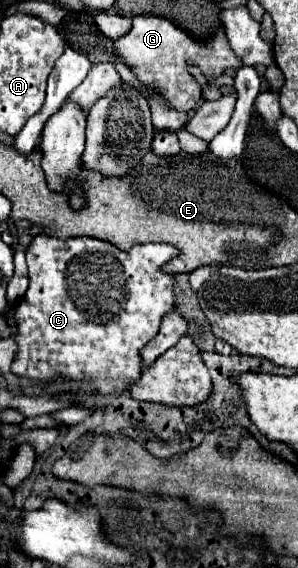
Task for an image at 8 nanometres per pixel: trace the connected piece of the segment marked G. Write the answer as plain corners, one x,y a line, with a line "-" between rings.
134,16
130,32
116,40
114,48
122,62
132,68
140,82
144,82
154,94
160,94
168,106
186,112
196,110
202,100
202,88
190,76
188,64
196,64
210,82
214,82
214,78
218,78
224,70
242,66
234,50
228,46
224,28
216,32
214,40
210,40
208,44
200,44
190,38
184,30
176,28
170,20
158,16

